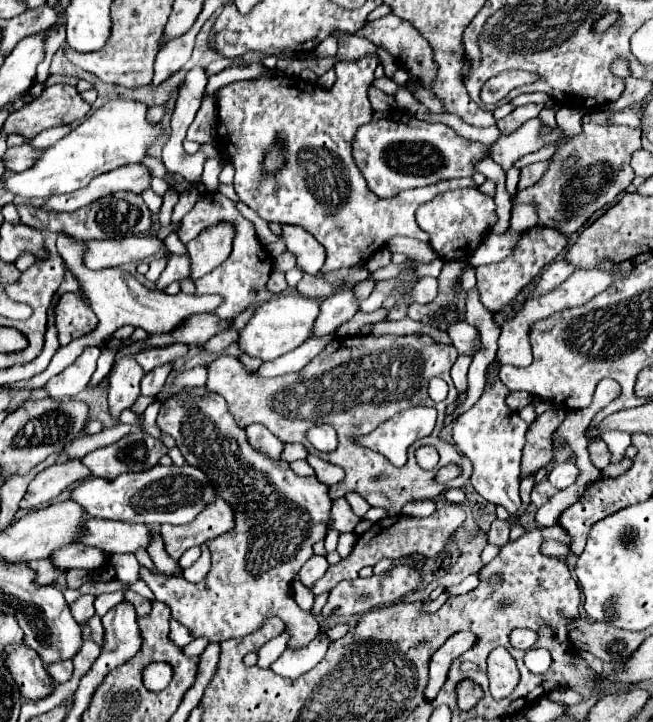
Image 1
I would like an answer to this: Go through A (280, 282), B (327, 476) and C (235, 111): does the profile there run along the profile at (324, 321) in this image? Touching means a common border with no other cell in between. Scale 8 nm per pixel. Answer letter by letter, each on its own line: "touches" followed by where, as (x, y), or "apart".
A: apart
B: apart
C: touches (334, 293)

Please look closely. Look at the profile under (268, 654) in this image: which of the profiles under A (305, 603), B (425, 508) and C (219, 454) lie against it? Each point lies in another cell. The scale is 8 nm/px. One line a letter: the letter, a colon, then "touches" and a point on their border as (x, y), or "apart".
A: apart
B: apart
C: touches (289, 638)

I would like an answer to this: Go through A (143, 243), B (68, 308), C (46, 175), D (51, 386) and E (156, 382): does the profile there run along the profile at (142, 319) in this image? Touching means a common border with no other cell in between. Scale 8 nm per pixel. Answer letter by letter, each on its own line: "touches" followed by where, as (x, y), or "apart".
A: touches (91, 268)
B: touches (90, 331)
C: apart
D: touches (69, 364)
E: apart

